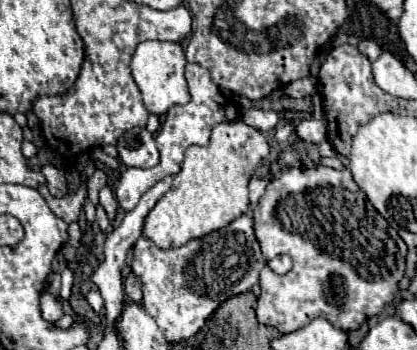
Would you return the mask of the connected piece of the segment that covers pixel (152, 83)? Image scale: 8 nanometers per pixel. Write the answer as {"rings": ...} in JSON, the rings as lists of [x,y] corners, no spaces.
{"rings":[[[143,41],[137,45],[133,59],[131,59],[131,73],[133,73],[137,87],[141,89],[143,103],[149,109],[149,113],[163,115],[163,113],[167,113],[167,109],[171,105],[183,105],[191,99],[187,85],[185,85],[185,77],[183,77],[185,65],[187,65],[187,59],[185,59],[185,53],[179,43]]]}

